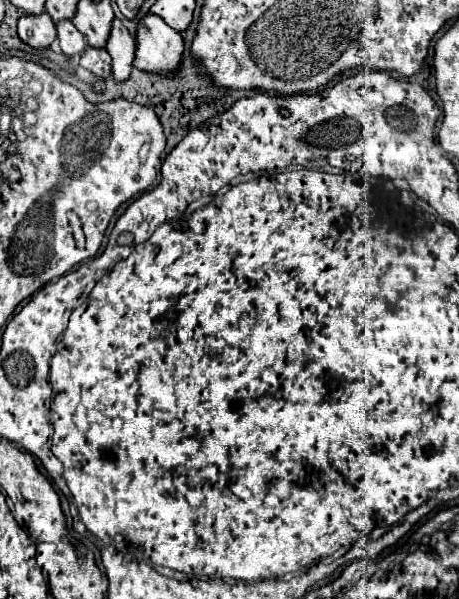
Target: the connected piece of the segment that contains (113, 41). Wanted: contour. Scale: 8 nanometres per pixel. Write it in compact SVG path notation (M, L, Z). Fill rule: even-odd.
M115 19L111 25L111 37L107 39L107 51L113 59L115 81L125 81L133 67L135 39L119 19Z

